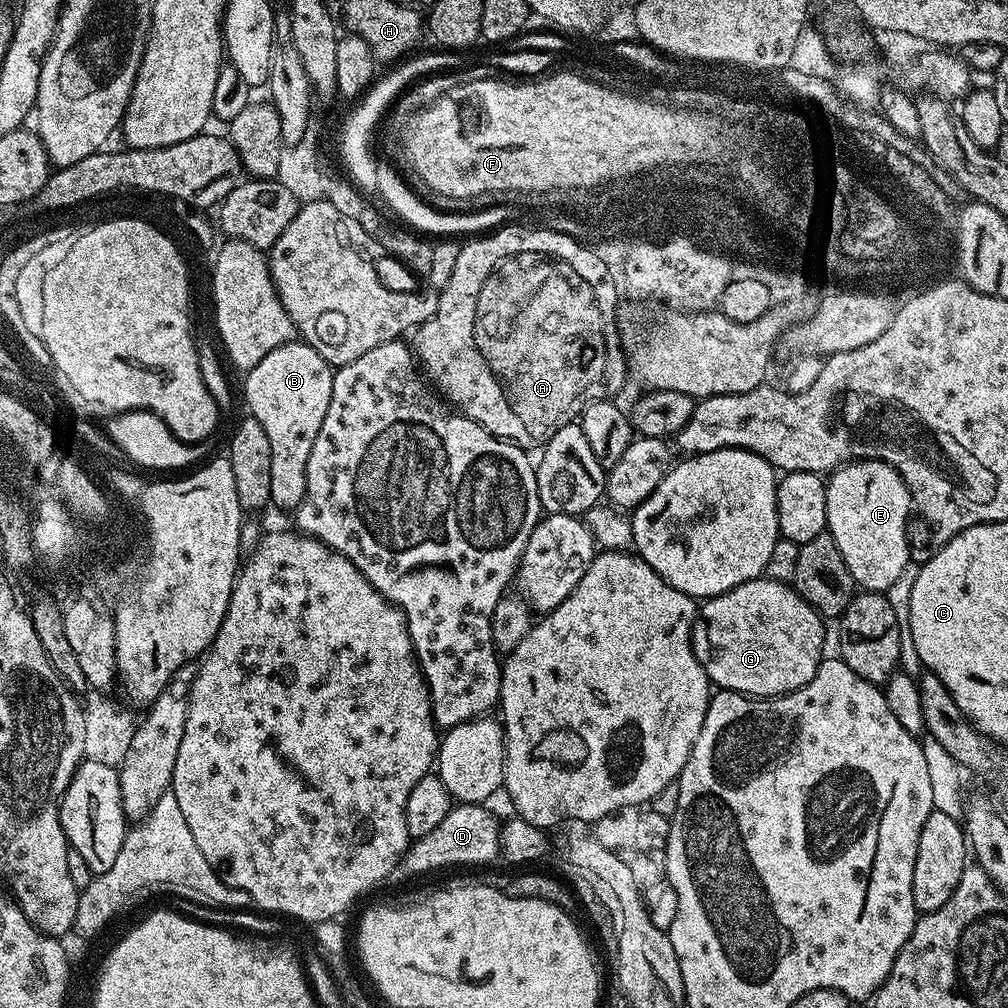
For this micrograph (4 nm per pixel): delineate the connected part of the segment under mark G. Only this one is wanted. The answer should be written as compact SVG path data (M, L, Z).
M761 578L759 580L751 580L745 584L740 584L737 588L731 588L729 592L724 592L721 596L714 596L705 599L699 605L698 615L696 617L695 627L708 628L708 660L706 656L706 671L709 681L717 689L726 692L743 692L745 696L754 696L757 698L767 698L769 696L786 696L789 692L798 690L802 686L806 686L806 682L810 682L810 678L816 676L816 671L820 665L820 661L825 659L824 652L824 624L825 617L821 616L811 608L808 603L800 596L795 587L779 584L776 580L768 580L769 578Z

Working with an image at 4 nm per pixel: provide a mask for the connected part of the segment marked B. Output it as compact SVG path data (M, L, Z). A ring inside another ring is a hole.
M283 344L258 366L247 369L244 380L244 400L248 403L251 419L266 430L270 441L270 498L271 507L291 513L300 505L306 494L306 462L314 450L314 438L322 430L322 418L330 407L333 365L328 364L308 344Z

